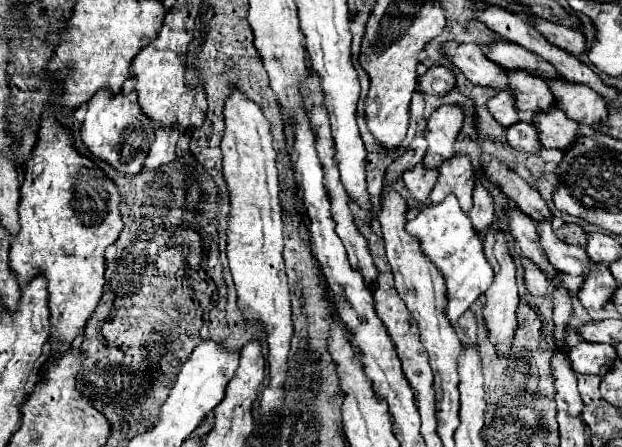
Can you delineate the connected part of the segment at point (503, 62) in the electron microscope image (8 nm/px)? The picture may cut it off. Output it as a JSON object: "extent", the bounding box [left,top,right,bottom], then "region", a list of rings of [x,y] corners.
{"extent":[485,41,557,79],"region":[[[495,41],[485,47],[485,55],[489,61],[501,65],[503,69],[527,69],[539,77],[553,79],[557,75],[555,67],[543,59],[539,59],[535,53],[523,49],[521,45],[513,45],[509,41]]]}

